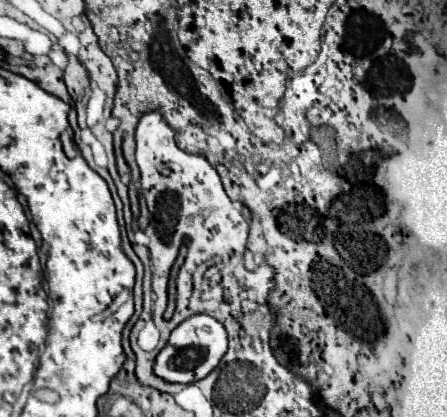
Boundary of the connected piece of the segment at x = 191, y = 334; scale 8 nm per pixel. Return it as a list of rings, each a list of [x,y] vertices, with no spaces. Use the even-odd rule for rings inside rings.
[[[196,314],[172,330],[168,344],[160,350],[160,354],[154,360],[154,374],[166,382],[190,384],[208,376],[222,360],[226,350],[228,350],[228,336],[224,326],[208,314]]]

